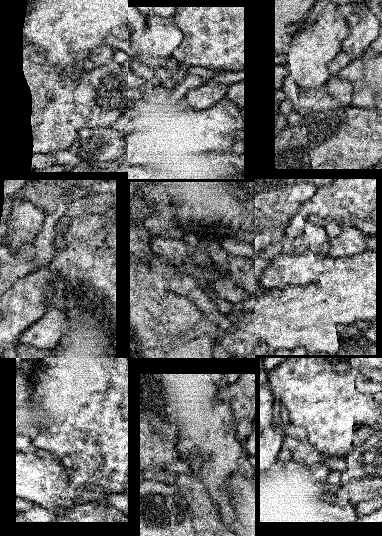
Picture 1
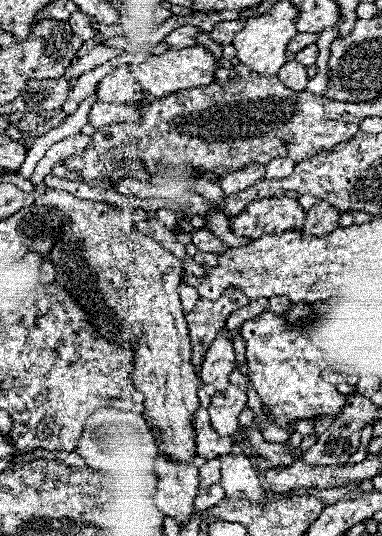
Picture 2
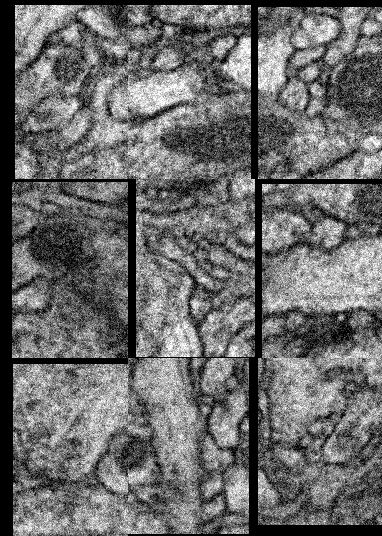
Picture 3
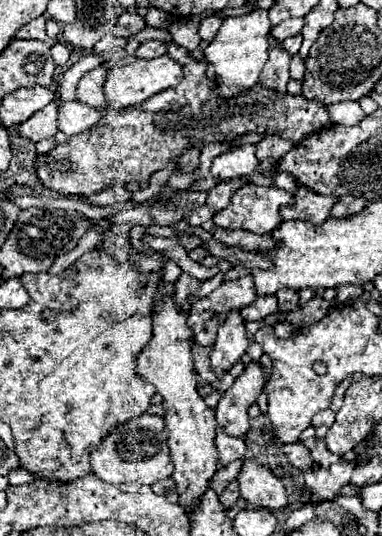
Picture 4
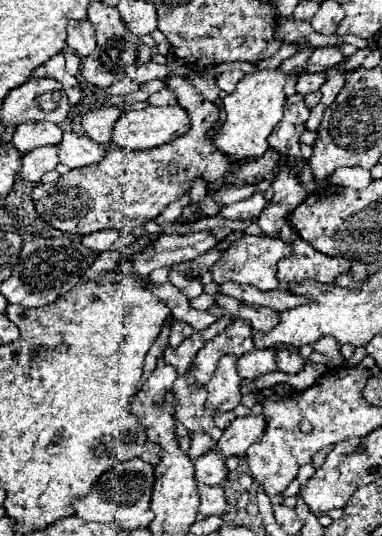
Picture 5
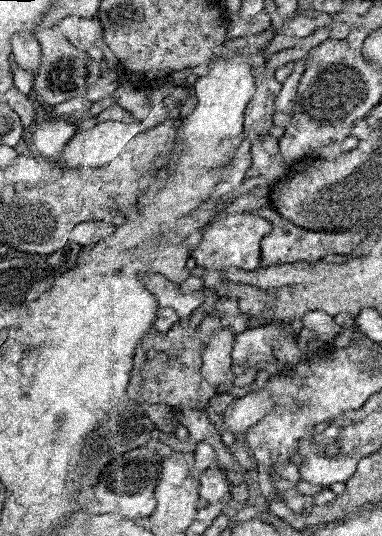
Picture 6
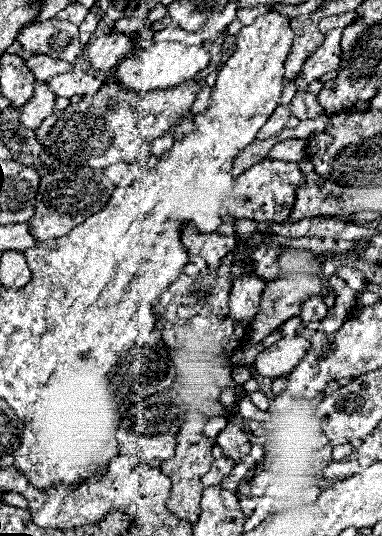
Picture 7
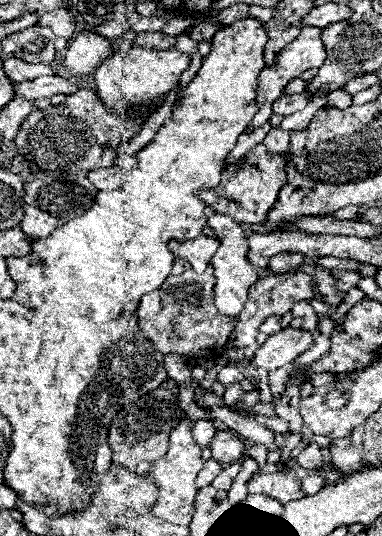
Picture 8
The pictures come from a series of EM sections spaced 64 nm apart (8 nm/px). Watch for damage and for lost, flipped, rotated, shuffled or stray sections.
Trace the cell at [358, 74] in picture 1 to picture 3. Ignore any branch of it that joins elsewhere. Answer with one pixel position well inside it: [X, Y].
[311, 73]

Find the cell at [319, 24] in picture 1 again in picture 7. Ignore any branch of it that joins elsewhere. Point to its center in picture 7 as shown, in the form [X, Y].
[74, 349]

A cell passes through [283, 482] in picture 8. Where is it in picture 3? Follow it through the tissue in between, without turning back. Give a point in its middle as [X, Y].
[242, 496]

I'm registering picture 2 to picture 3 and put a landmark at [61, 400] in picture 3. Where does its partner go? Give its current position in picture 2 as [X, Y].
[43, 377]

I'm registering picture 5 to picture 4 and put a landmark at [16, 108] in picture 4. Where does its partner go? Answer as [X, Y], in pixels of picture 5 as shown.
[28, 141]

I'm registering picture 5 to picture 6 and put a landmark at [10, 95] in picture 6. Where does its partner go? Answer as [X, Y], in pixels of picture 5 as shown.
[59, 73]

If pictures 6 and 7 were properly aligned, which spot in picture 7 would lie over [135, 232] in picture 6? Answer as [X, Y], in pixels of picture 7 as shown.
[170, 176]

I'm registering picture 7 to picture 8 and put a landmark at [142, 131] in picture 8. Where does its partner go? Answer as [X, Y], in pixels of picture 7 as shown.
[160, 129]

